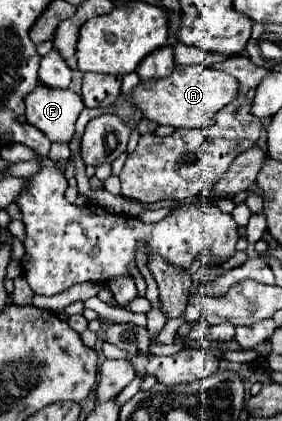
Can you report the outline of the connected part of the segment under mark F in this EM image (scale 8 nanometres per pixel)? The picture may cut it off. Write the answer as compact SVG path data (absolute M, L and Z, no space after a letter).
M38 83L38 87L26 97L26 121L40 129L52 143L70 143L74 137L76 119L82 109L82 97L70 89L48 89Z

